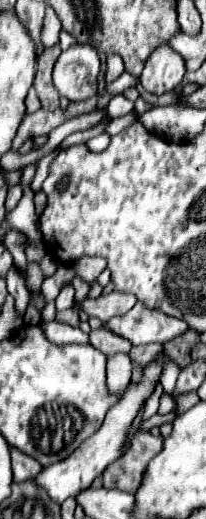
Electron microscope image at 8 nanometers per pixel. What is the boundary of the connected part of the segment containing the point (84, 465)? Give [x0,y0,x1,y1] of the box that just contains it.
[35,363,163,503]

